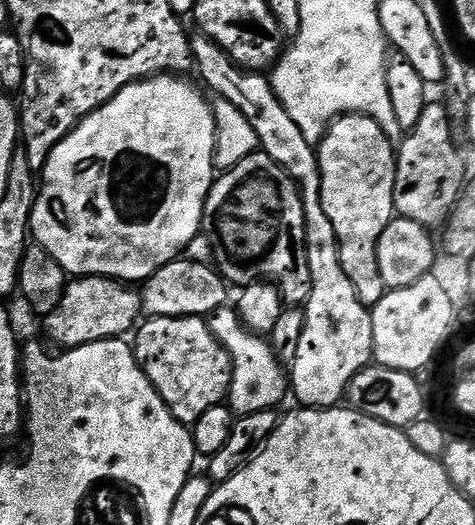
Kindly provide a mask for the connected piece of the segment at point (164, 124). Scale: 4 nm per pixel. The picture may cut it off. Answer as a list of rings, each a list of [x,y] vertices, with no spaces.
[[[162,73],[147,79],[140,79],[138,83],[127,85],[111,101],[107,101],[90,115],[84,116],[77,128],[69,134],[50,153],[45,161],[45,169],[39,175],[39,190],[37,200],[31,213],[29,229],[36,246],[42,247],[55,261],[59,261],[62,269],[73,277],[88,277],[99,275],[107,279],[118,281],[144,281],[149,279],[163,265],[185,255],[187,245],[195,236],[202,234],[201,222],[205,216],[207,197],[211,193],[215,182],[214,155],[217,151],[216,118],[210,100],[207,101],[195,88],[183,80],[177,79],[176,74]]]

